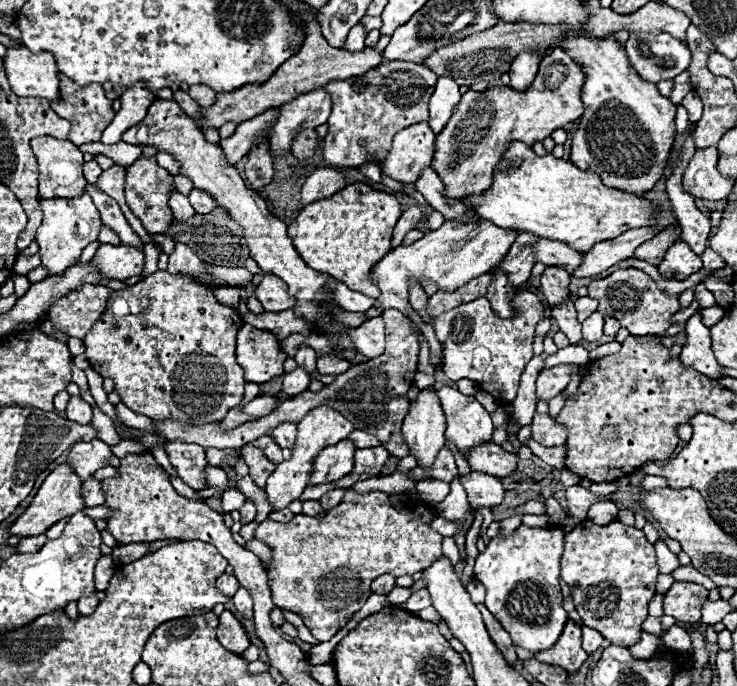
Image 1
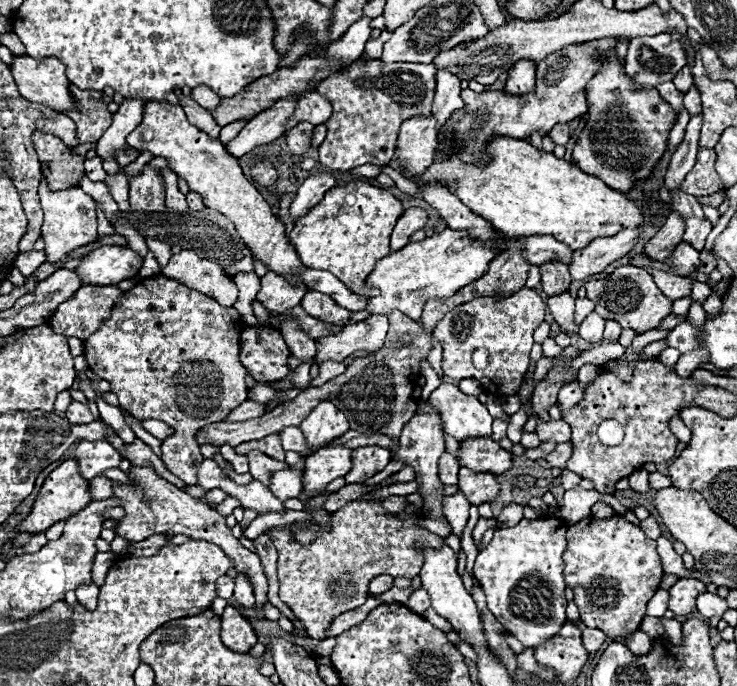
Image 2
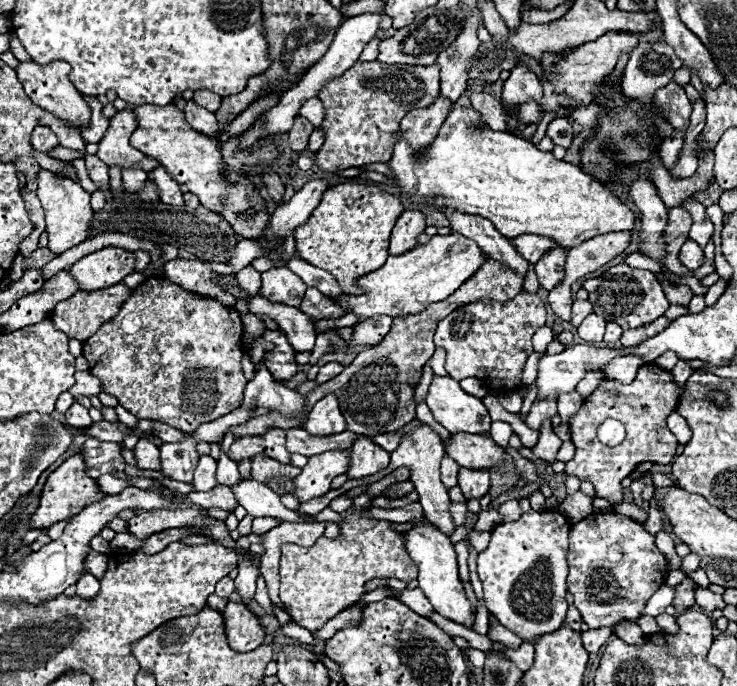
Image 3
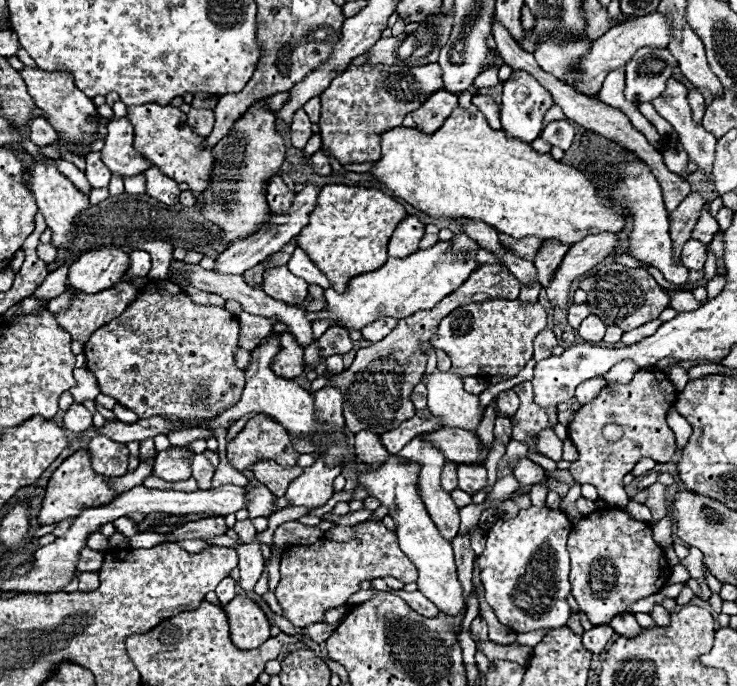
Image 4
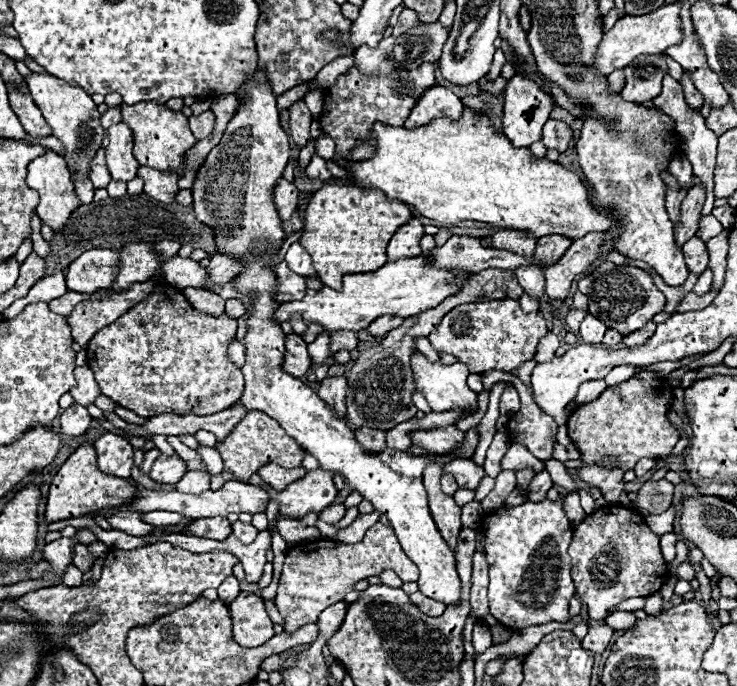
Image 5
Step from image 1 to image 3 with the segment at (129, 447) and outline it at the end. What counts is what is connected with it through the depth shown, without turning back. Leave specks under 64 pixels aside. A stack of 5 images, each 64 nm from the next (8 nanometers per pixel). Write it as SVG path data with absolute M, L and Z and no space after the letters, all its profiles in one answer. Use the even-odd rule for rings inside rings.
M140 438L140 442L136 444L133 450L136 463L139 469L149 469L161 472L159 460L159 448L146 438Z

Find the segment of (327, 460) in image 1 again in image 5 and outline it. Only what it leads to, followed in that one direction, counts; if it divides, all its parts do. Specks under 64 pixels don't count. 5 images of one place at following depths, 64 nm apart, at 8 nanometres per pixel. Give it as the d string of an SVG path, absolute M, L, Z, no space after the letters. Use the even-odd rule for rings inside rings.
M310 470L298 482L288 484L284 490L270 488L270 498L280 504L280 514L292 518L304 518L310 512L322 512L336 500L336 486L328 470Z

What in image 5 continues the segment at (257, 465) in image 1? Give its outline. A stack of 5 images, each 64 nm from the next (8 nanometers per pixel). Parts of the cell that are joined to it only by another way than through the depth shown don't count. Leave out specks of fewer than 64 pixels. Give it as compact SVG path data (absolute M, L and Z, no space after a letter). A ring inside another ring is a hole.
M266 464L266 466L262 466L262 468L258 470L258 474L262 476L262 480L268 482L268 484L270 484L272 488L276 488L276 490L282 490L282 488L286 488L290 482L296 482L298 478L304 478L306 472L308 472L306 468L286 470L286 468L278 466L278 464Z

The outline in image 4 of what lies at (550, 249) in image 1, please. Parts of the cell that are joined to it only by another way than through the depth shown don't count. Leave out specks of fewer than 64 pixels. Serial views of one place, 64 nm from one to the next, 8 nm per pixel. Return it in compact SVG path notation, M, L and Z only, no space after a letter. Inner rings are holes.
M500 234L498 236L500 238L500 242L502 242L502 246L506 246L508 250L512 250L516 256L520 256L520 258L526 258L526 260L534 260L534 256L536 256L536 250L540 248L540 244L542 244L542 240L540 238L520 238L520 240L516 240L516 238L510 238L508 234Z

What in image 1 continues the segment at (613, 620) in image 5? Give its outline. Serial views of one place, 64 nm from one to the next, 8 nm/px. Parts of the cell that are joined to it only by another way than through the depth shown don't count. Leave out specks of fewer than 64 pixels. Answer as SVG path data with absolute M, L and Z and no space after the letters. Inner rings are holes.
M642 632L640 634L640 640L634 646L630 646L630 652L632 652L634 658L646 660L646 658L652 658L652 654L658 652L660 644L662 644L662 640L658 636L652 636L652 634Z

